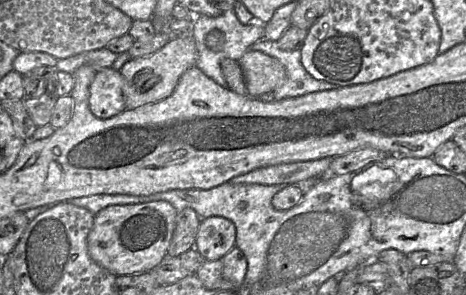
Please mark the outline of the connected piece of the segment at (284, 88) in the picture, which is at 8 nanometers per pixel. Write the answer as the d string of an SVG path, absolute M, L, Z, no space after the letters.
M262 39L254 43L251 50L263 52L279 60L286 70L285 82L273 91L276 101L306 95L313 92L335 90L340 86L312 77L301 63L300 50L285 51L276 41Z

